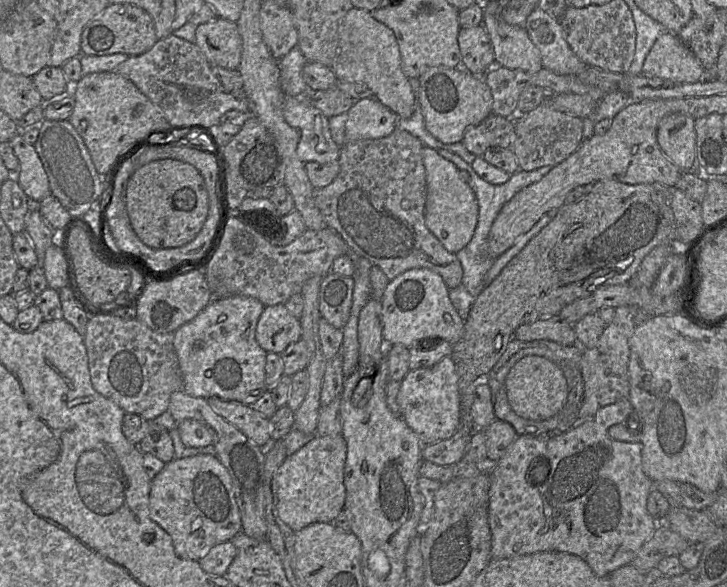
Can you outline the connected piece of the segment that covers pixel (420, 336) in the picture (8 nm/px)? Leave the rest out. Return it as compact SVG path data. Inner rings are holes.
M427 268L409 269L391 280L380 299L382 336L386 345L425 346L432 338L456 344L464 332L464 321L449 299L442 277Z

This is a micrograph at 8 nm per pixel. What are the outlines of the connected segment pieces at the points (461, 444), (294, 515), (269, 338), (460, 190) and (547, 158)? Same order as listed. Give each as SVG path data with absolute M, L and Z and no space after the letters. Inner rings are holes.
M460 426L455 434L430 445L421 446L421 457L425 461L441 466L453 466L465 457L467 445L474 430Z
M341 434L314 436L285 458L276 473L276 512L293 531L316 522L333 523L344 510L344 466L347 446Z
M284 304L264 308L256 327L256 341L263 350L282 354L289 345L300 339L300 320Z
M424 146L422 158L426 172L425 224L447 251L456 254L470 242L475 232L479 217L477 198L469 183L460 177L455 164L440 156L435 149Z
M542 103L526 114L518 114L514 120L514 140L512 150L519 170L531 171L543 166L556 166L583 142L583 119L550 108Z

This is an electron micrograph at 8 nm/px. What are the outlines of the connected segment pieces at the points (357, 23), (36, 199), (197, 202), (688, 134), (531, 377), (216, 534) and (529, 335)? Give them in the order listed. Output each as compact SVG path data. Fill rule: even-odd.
M352 7L338 26L338 55L330 67L337 81L365 84L373 97L397 115L410 118L415 110L413 90L401 68L399 46L394 32L375 20L370 11Z
M16 134L10 145L19 160L19 169L12 173L33 204L39 204L51 196L49 180L41 159L34 147Z
M162 159L137 169L126 187L126 208L140 240L152 248L182 246L195 238L209 211L209 194L200 172L193 165Z
M675 113L664 117L657 129L657 142L663 154L682 172L696 170L695 119Z
M535 355L524 356L513 365L505 379L505 390L513 411L529 420L546 420L558 415L568 396L567 381L560 366Z
M213 455L172 459L151 480L149 517L172 538L180 558L199 561L218 544L230 541L241 531L241 517L232 480Z
M559 315L523 323L515 330L513 338L520 341L549 340L561 345L577 344L573 325Z

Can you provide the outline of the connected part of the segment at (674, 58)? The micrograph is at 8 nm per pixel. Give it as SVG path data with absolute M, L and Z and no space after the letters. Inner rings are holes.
M665 31L647 54L641 74L676 83L695 83L703 79L705 69L676 34Z

